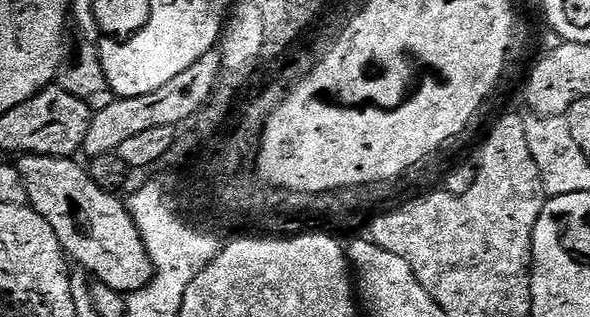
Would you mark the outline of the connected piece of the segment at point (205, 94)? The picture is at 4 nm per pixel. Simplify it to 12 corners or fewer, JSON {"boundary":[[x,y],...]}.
{"boundary":[[218,51],[153,94],[94,113],[83,152],[118,152],[156,126],[175,128],[211,103]]}

